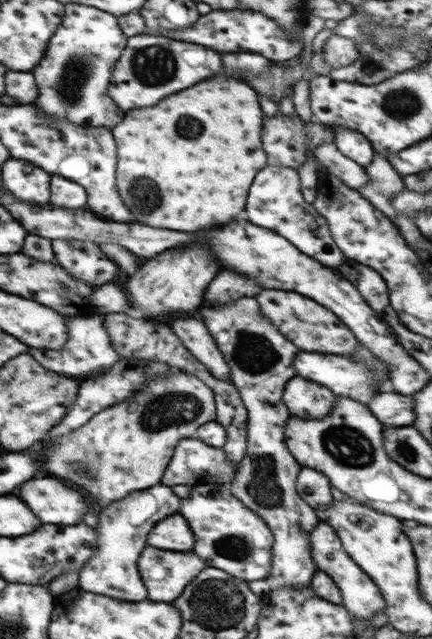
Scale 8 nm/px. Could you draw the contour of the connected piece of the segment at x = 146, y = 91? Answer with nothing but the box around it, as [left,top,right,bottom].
[109,34,222,112]

